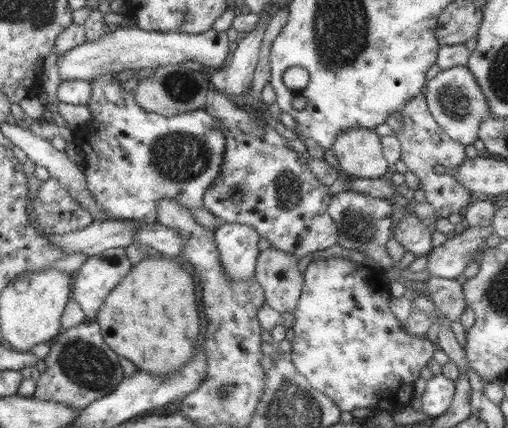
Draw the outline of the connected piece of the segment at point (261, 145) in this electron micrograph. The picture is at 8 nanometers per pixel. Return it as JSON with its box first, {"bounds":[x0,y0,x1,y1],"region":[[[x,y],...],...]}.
{"bounds":[203,85,338,263],"region":[[[211,85],[207,88],[206,99],[204,110],[219,121],[226,141],[218,175],[210,183],[210,188],[203,193],[203,208],[214,215],[220,223],[250,226],[260,239],[270,243],[270,247],[294,254],[296,263],[308,253],[336,245],[338,239],[336,224],[327,214],[332,195],[328,193],[328,187],[318,183],[318,179],[312,175],[306,156],[284,147],[286,139],[269,127],[263,118],[259,119],[253,113],[246,112],[233,98]]]}

